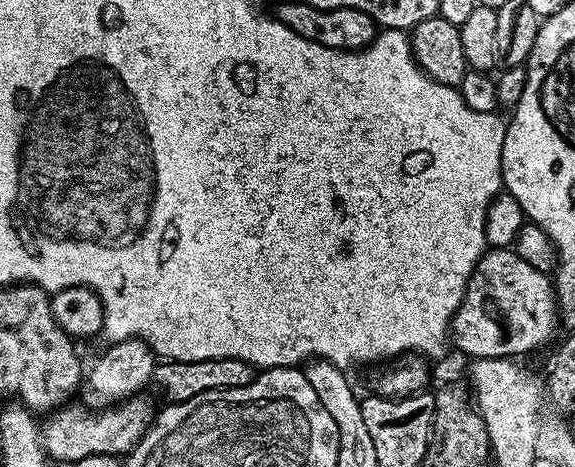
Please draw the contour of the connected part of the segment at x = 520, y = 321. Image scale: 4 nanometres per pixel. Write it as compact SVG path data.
M488 249L483 255L483 259L477 264L477 268L473 272L473 276L467 285L467 291L463 297L463 303L457 308L455 318L451 321L450 337L453 339L453 346L460 350L463 354L468 354L468 359L476 358L509 358L512 356L520 356L519 354L527 354L530 350L535 350L538 346L543 346L555 334L555 326L557 327L557 307L555 304L555 288L552 279L546 274L537 272L537 268L525 264L525 260L521 260L521 256L515 254L514 249Z

